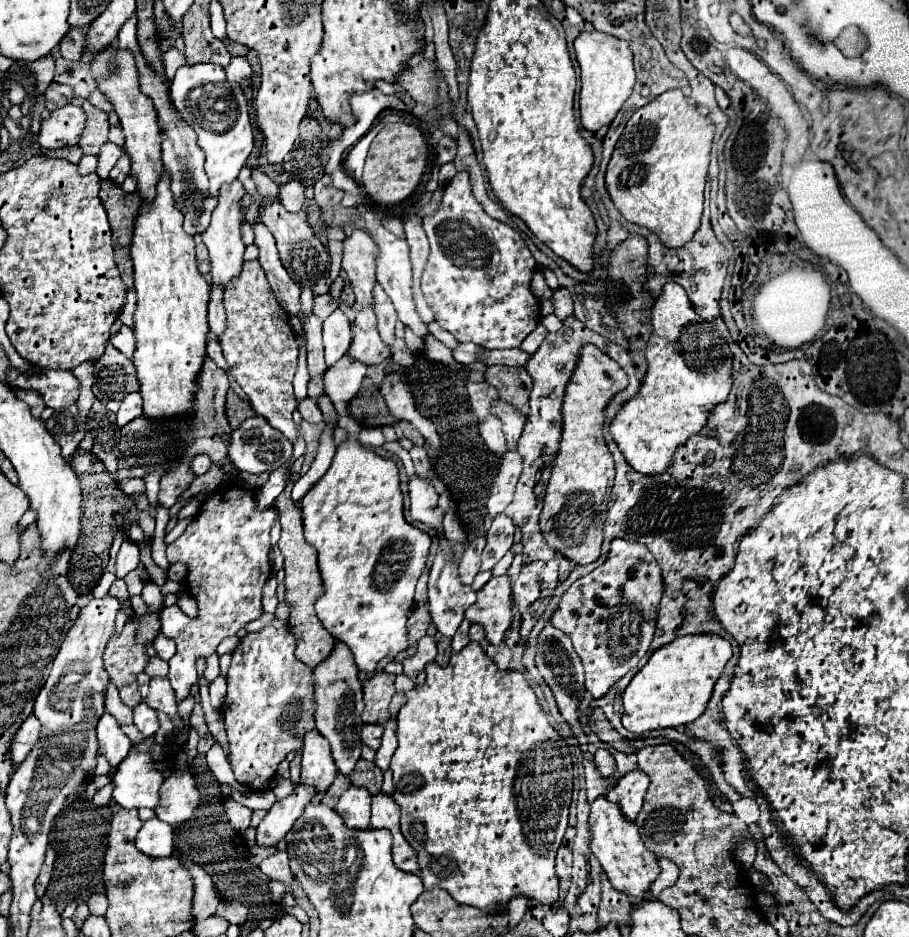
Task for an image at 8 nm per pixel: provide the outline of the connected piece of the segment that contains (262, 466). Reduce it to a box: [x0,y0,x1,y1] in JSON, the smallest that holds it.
[229,416,293,474]

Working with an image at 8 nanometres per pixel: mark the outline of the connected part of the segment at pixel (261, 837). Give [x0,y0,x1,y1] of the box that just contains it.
[257,784,317,848]

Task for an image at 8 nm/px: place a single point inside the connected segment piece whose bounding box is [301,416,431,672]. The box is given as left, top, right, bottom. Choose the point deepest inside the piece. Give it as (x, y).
(370, 558)

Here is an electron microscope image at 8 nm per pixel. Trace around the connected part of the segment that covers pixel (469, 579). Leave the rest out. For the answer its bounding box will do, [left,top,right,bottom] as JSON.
[459,536,485,586]

